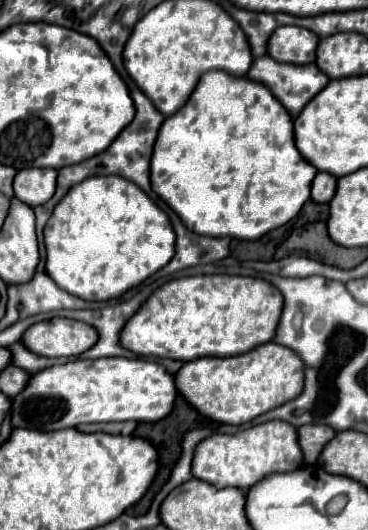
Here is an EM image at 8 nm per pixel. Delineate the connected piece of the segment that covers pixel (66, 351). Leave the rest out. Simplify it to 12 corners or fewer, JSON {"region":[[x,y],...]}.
{"region":[[54,317],[30,325],[20,341],[42,357],[72,357],[98,335]]}

